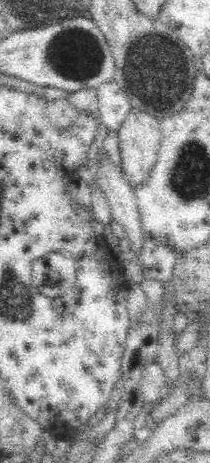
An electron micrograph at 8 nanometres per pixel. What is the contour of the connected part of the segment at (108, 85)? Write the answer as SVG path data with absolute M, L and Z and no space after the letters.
M113 80L99 85L97 93L97 114L109 130L117 131L131 104L126 92Z

